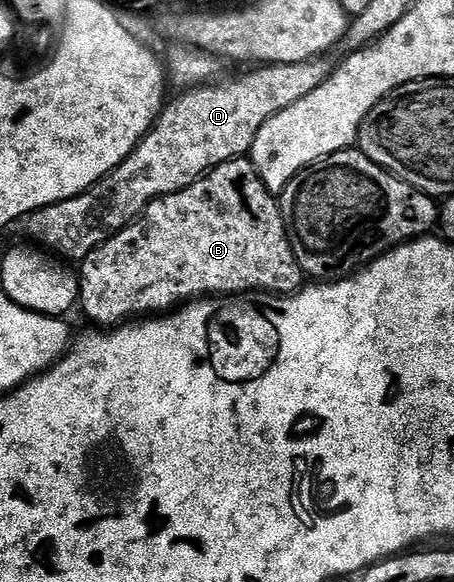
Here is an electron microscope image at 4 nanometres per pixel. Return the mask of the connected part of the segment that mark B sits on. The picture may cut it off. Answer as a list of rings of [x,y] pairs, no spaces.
[[[246,156],[235,157],[232,161],[226,161],[221,163],[215,169],[211,170],[210,173],[205,174],[205,176],[199,181],[194,181],[193,184],[187,189],[182,189],[180,193],[170,193],[164,197],[158,197],[153,203],[147,205],[147,210],[137,218],[136,221],[131,222],[130,225],[126,225],[121,232],[114,233],[111,238],[109,238],[105,243],[101,243],[98,247],[94,249],[92,253],[84,259],[84,261],[78,266],[77,276],[79,278],[79,300],[78,304],[83,305],[83,313],[92,321],[92,326],[95,327],[118,327],[124,323],[130,322],[132,319],[138,318],[140,315],[163,315],[168,311],[174,310],[176,307],[196,299],[206,299],[208,297],[214,297],[216,295],[238,295],[240,293],[273,293],[276,295],[290,295],[299,292],[305,284],[305,274],[303,268],[297,263],[297,259],[293,255],[293,247],[291,246],[292,238],[287,232],[287,224],[283,221],[283,210],[281,208],[280,202],[277,200],[276,194],[270,193],[265,187],[265,183],[261,179],[261,175],[257,175],[255,170],[255,164],[250,161]]]

